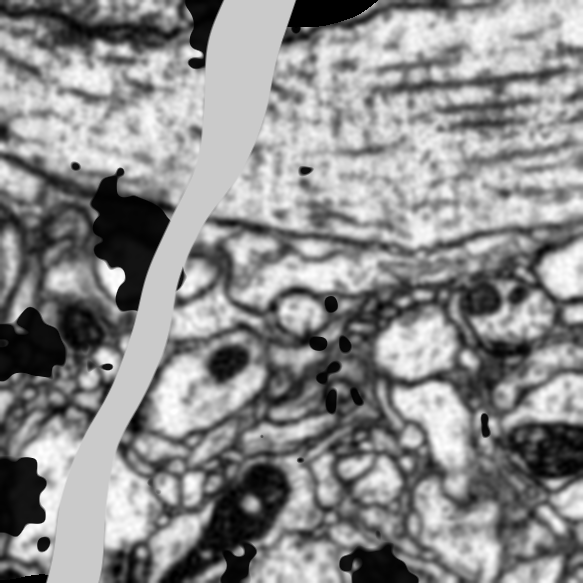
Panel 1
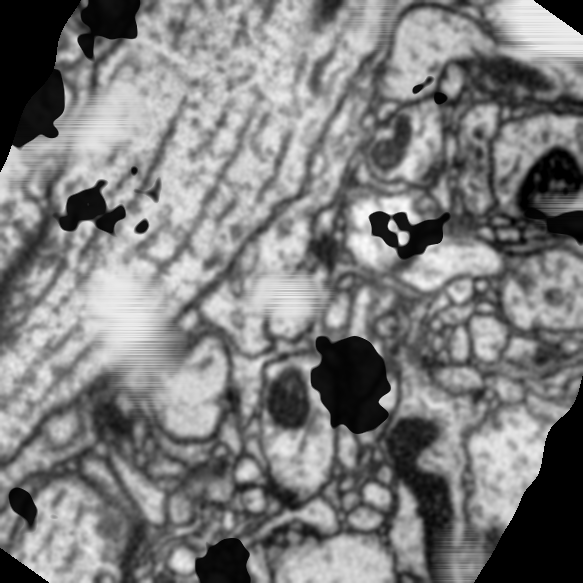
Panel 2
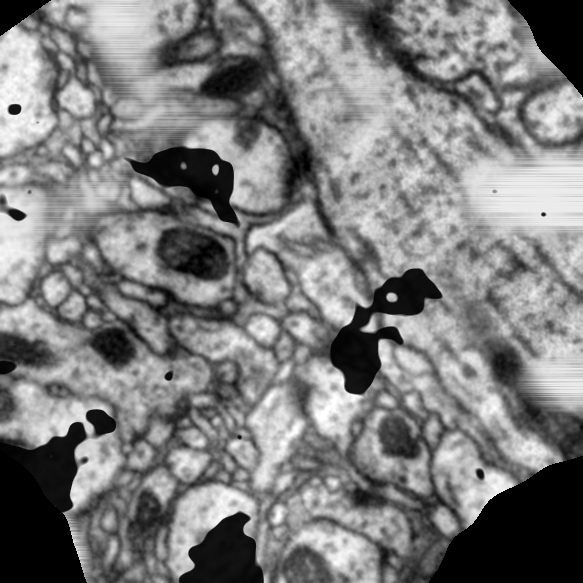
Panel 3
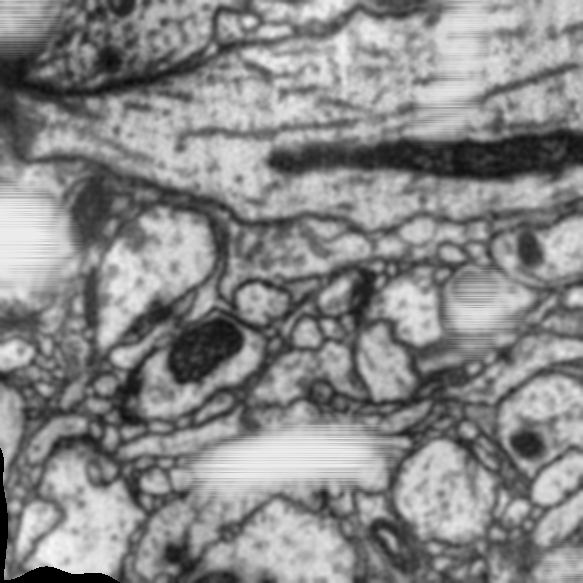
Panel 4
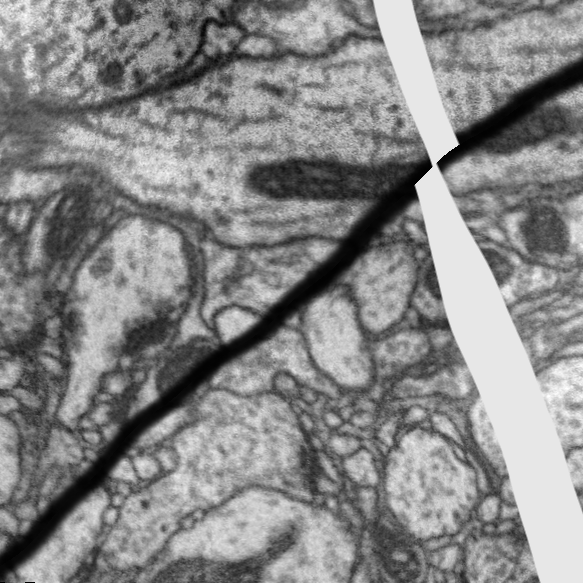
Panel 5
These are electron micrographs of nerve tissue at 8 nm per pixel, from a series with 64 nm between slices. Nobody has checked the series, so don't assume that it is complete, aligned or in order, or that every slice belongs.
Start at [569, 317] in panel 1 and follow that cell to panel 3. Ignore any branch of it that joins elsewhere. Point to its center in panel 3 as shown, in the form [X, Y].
[446, 524]

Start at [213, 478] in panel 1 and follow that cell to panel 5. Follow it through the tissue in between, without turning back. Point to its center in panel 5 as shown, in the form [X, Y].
[167, 456]

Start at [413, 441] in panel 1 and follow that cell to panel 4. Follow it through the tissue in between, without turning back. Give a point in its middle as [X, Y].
[398, 423]

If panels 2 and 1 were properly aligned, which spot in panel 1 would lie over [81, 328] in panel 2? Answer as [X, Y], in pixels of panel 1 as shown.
[108, 131]

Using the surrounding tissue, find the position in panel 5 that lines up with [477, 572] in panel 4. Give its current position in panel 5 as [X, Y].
[459, 572]

